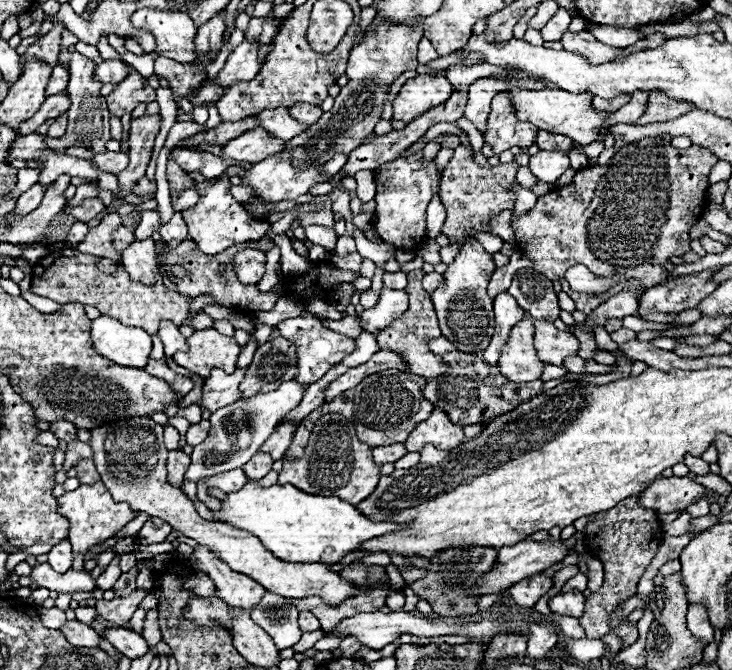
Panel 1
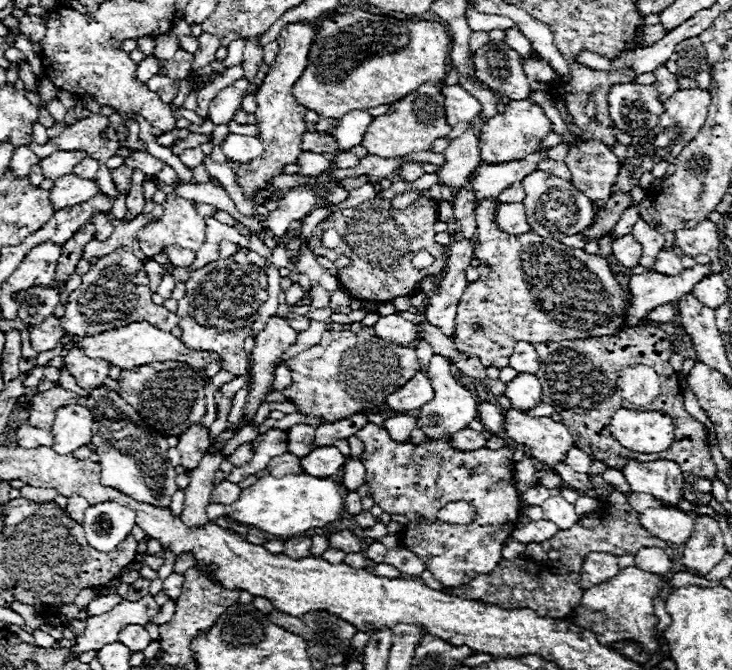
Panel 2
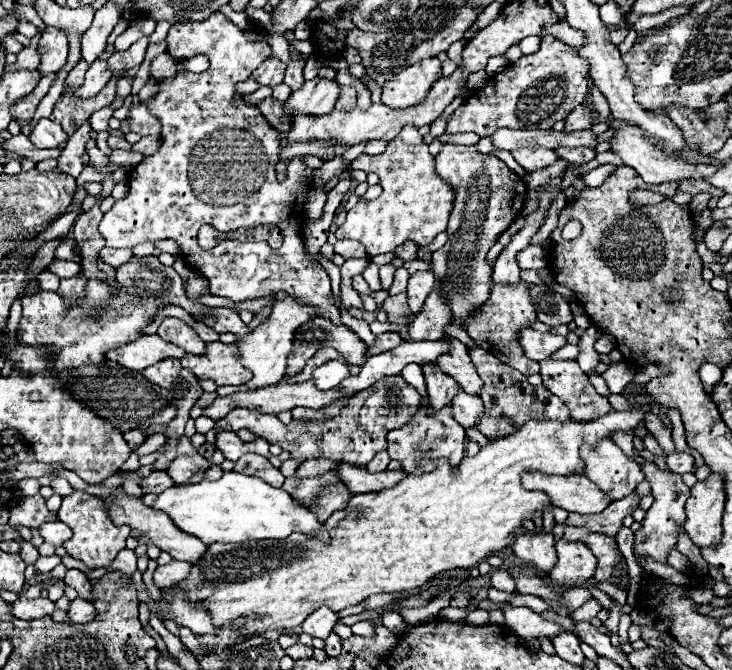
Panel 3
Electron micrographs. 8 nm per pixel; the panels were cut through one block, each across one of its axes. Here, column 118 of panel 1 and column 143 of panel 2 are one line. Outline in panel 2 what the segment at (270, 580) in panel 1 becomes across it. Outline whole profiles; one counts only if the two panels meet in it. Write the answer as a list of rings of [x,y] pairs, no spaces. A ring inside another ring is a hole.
[[[94,388],[88,394],[86,406],[92,408],[92,414],[96,416],[96,428],[92,444],[96,446],[96,454],[100,456],[100,484],[116,488],[124,492],[126,496],[148,502],[158,508],[170,506],[170,500],[176,486],[176,468],[168,460],[168,442],[162,434],[148,428],[144,420],[138,416],[138,412],[116,392],[106,388]]]

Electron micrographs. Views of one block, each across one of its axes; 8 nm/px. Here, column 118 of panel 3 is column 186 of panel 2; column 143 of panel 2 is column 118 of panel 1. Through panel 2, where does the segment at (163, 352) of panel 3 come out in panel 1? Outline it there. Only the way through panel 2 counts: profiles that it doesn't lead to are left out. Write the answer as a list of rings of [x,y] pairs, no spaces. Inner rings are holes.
[[[110,316],[92,320],[92,346],[102,356],[118,366],[144,368],[152,350],[152,336],[142,328],[124,326]]]

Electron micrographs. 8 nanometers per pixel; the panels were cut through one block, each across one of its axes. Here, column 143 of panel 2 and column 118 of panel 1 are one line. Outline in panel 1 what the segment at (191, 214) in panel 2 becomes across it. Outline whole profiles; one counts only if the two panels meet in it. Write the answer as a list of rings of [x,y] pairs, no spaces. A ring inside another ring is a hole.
[[[120,226],[120,228],[114,232],[114,248],[116,248],[118,252],[122,252],[124,244],[130,244],[130,240],[132,240],[132,230],[128,230],[126,226]]]

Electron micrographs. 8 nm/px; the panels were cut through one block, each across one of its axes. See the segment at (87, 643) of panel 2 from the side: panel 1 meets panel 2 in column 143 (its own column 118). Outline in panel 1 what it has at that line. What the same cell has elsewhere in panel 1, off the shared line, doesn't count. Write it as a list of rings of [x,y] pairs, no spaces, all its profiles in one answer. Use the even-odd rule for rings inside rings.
[[[136,590],[136,592],[132,592],[132,594],[126,596],[126,598],[98,600],[94,608],[96,608],[96,612],[98,612],[102,618],[106,618],[108,622],[114,622],[114,624],[118,624],[118,626],[124,626],[124,624],[132,618],[134,610],[140,606],[140,602],[142,602],[142,598],[144,598],[146,594],[148,594],[148,592]]]

